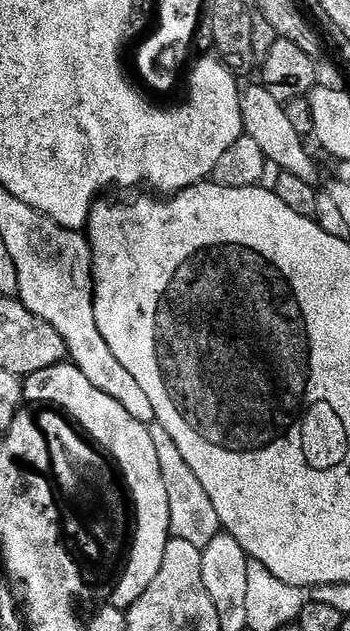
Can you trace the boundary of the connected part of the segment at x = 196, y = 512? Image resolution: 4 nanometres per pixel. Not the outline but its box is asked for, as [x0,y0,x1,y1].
[148,423,222,549]

